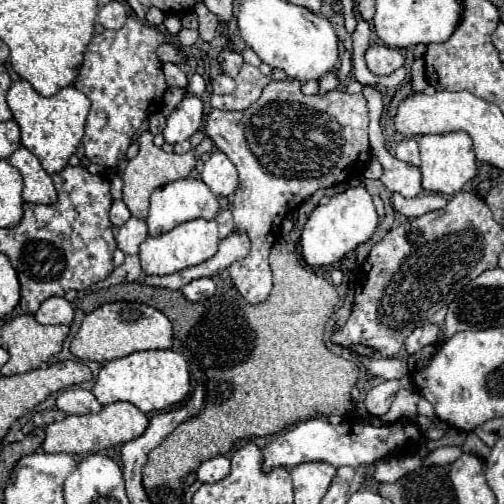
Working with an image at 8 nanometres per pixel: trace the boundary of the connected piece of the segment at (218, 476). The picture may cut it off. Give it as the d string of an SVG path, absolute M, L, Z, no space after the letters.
M215 456L215 458L211 458L211 460L205 460L205 462L199 466L197 478L199 478L201 482L213 484L213 482L223 480L229 472L231 472L231 462L229 462L229 458L225 458L225 456Z

